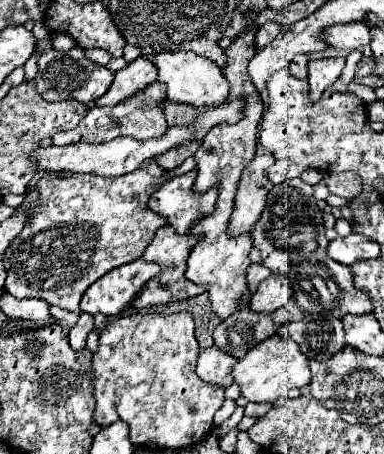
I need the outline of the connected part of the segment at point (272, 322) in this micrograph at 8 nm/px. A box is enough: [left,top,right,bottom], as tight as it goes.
[214,297,304,359]

